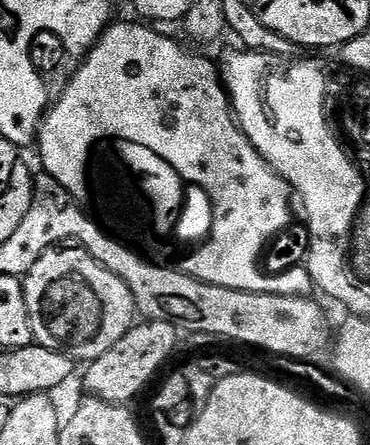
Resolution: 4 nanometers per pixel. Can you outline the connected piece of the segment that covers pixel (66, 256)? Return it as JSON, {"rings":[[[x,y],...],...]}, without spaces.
{"rings":[[[60,244],[46,251],[22,281],[34,342],[77,363],[87,364],[102,352],[110,352],[137,321],[136,301],[130,288],[79,245]]]}

